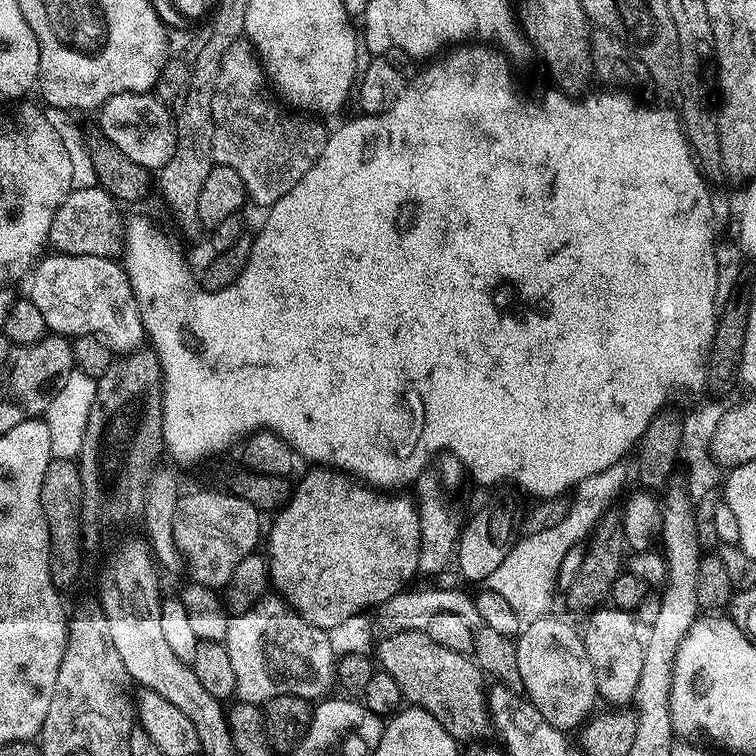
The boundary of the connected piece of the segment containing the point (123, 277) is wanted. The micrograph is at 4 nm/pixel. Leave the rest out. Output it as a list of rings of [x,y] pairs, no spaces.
[[[48,255],[36,261],[27,277],[26,296],[46,318],[49,333],[72,338],[78,330],[87,330],[99,334],[116,354],[135,352],[145,343],[140,311],[128,276],[113,257]]]

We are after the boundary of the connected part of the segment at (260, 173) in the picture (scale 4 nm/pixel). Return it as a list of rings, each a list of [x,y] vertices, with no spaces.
[[[237,42],[230,46],[222,58],[213,96],[212,158],[219,167],[234,170],[238,178],[242,178],[245,197],[251,203],[253,200],[261,210],[271,208],[282,194],[300,181],[314,162],[318,162],[318,154],[322,154],[330,135],[319,119],[285,110],[270,92],[268,97],[267,91],[264,70],[252,45]]]

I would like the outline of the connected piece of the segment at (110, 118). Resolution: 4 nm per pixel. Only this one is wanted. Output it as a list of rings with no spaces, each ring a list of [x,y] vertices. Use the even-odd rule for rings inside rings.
[[[152,92],[114,94],[100,105],[98,115],[99,132],[110,138],[130,162],[138,162],[138,166],[149,170],[162,169],[170,162],[175,153],[175,119],[169,105],[162,103]]]

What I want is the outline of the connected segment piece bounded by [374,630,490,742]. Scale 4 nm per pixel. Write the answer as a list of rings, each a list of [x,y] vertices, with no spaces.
[[[396,630],[391,634],[393,636],[386,637],[381,644],[379,641],[374,656],[379,667],[386,674],[390,674],[390,678],[394,678],[394,682],[398,684],[401,697],[409,705],[424,708],[430,714],[434,714],[434,718],[438,718],[438,722],[442,722],[444,727],[456,737],[457,741],[479,741],[483,737],[480,735],[486,730],[489,731],[490,728],[486,683],[484,684],[486,675],[483,669],[476,664],[471,655],[463,656],[454,650],[446,650],[446,646],[438,646],[438,642],[434,642],[428,637],[427,631],[405,632]]]

